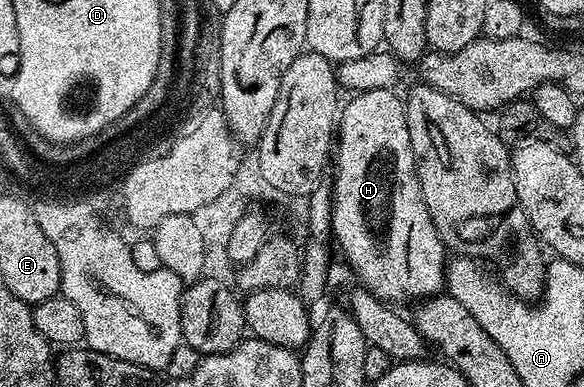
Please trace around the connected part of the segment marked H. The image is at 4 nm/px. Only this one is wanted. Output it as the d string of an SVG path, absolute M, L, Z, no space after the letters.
M380 88L380 89L372 89L371 91L360 91L357 92L353 97L347 98L350 99L345 100L344 106L340 111L340 118L336 124L336 150L332 155L332 175L334 171L334 179L332 178L332 190L334 192L334 221L332 224L332 235L336 240L337 247L337 239L338 239L338 247L342 250L343 255L346 257L347 261L350 262L350 267L352 270L358 274L357 282L361 284L361 286L365 287L367 291L371 291L371 293L376 296L378 299L381 299L383 303L387 305L399 305L398 303L406 303L409 299L414 299L413 301L421 301L424 299L430 299L433 295L439 294L446 286L446 268L448 266L448 249L442 244L442 238L440 237L440 233L436 231L436 225L432 225L432 217L428 217L428 209L424 205L424 197L422 196L422 190L420 189L420 181L418 180L418 174L416 173L416 165L414 164L414 154L412 153L412 141L408 137L408 121L406 120L406 104L403 102L401 98L398 99L395 92L388 88Z

